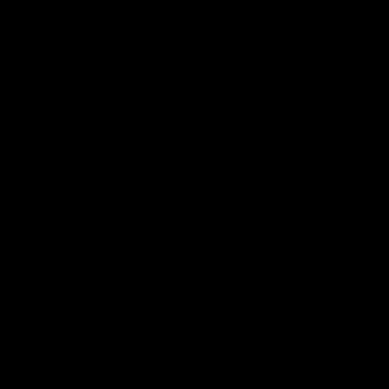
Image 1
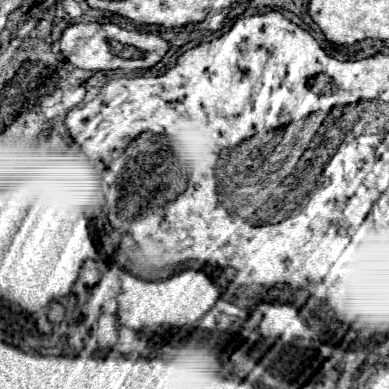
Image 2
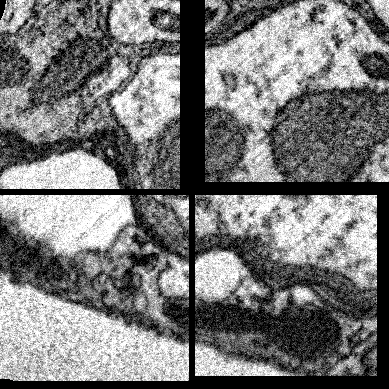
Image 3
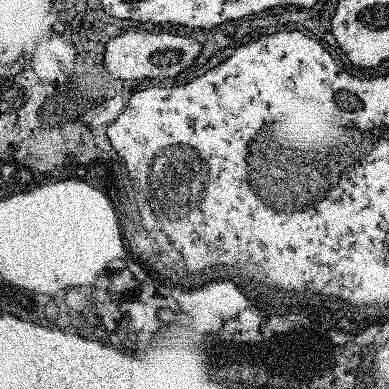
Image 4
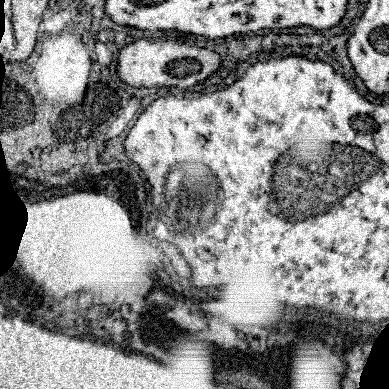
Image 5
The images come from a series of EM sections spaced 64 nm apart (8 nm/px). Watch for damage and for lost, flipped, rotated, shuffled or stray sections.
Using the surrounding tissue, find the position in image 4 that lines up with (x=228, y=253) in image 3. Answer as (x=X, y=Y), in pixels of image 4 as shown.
(x=226, y=286)

